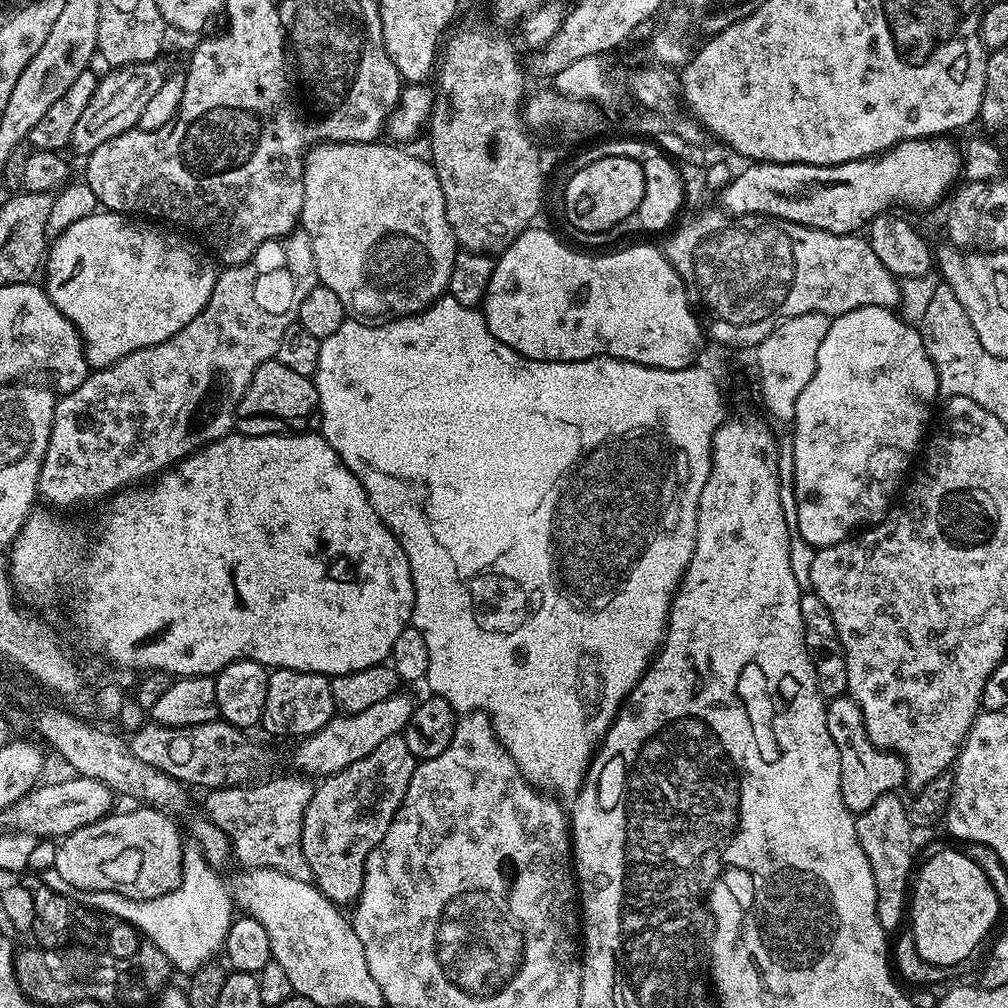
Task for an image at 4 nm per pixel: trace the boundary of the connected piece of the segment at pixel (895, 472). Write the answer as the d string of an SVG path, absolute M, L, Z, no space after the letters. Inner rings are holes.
M862 306L858 310L850 310L846 314L835 317L829 323L826 330L826 338L822 338L822 346L818 346L814 378L810 378L810 382L806 382L802 394L798 394L794 417L796 429L791 429L790 432L794 444L792 492L797 498L797 528L800 536L812 548L819 550L826 546L834 546L865 526L879 524L888 515L894 501L897 499L898 493L901 491L902 485L905 483L906 477L909 475L910 469L913 467L912 456L908 452L917 451L916 453L919 453L922 445L925 443L926 433L930 428L930 421L934 416L932 403L938 400L938 390L939 384L936 381L935 368L927 356L926 347L923 346L923 340L919 331L909 321L897 315L893 309L879 308L878 306Z

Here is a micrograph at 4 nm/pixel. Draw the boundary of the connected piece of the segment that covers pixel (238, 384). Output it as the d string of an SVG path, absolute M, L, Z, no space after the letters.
M293 230L287 236L282 236L278 240L262 242L262 246L256 248L255 254L245 264L233 264L225 267L216 277L214 293L215 299L217 301L220 299L220 312L224 316L212 316L213 309L211 307L203 308L186 327L178 330L178 334L166 338L166 342L158 342L154 346L134 350L130 354L126 354L126 358L111 364L109 368L95 369L88 375L86 382L82 382L82 386L78 386L78 390L63 393L57 399L50 438L48 439L48 449L44 455L42 470L40 471L39 499L41 501L45 500L48 504L53 504L53 506L48 506L56 510L72 508L75 504L88 504L91 500L105 499L104 501L107 501L118 492L123 492L139 485L141 482L148 482L159 477L160 473L167 472L169 468L179 464L187 456L194 455L200 448L204 448L207 444L212 444L216 440L229 435L233 431L236 422L236 407L242 398L242 394L246 394L246 390L250 386L250 378L254 374L254 370L258 370L258 366L262 366L262 362L275 357L278 342L282 342L282 334L286 334L286 330L291 324L297 323L302 301L305 300L306 294L310 294L310 290L316 288L317 283L314 250L310 246L310 238L303 230Z

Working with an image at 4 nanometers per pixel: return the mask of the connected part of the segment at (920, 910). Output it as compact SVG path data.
M944 848L936 852L924 865L919 865L910 888L910 931L918 954L926 962L934 962L938 966L952 970L964 959L973 955L976 947L989 939L988 931L996 924L1000 916L1000 896L992 885L990 877L976 860L971 860L964 852L955 852L952 848Z

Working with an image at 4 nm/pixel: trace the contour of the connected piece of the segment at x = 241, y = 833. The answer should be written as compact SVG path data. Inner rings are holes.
M300 774L292 776L273 775L271 778L253 783L251 786L229 786L207 793L204 808L207 819L219 826L228 835L234 860L248 868L273 868L290 874L299 880L312 880L312 871L304 856L294 856L296 850L278 850L290 842L302 842L302 826L306 806L314 791L311 779ZM290 854L290 856L286 856Z

